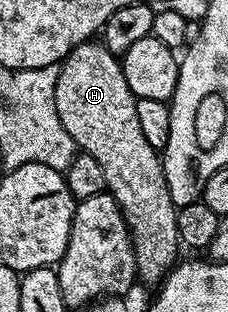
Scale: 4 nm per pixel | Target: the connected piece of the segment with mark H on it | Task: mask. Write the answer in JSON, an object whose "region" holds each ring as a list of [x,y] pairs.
{"region":[[[103,42],[80,44],[69,56],[64,57],[59,65],[57,86],[54,90],[58,116],[66,133],[75,142],[80,152],[93,156],[102,166],[104,187],[118,202],[122,214],[126,218],[128,233],[134,246],[134,262],[139,283],[156,286],[168,275],[170,269],[176,267],[182,245],[178,238],[177,206],[170,198],[170,190],[166,186],[166,174],[161,153],[146,137],[142,135],[142,125],[138,122],[136,96],[126,82],[124,65]]]}

